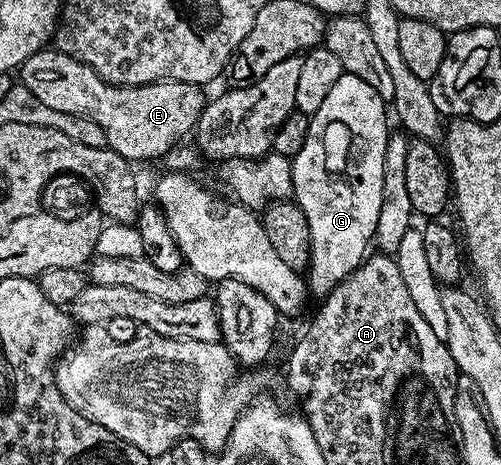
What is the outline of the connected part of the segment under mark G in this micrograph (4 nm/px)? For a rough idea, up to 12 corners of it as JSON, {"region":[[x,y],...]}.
{"region":[[347,73],[292,159],[316,267],[347,278],[373,242],[385,100]]}

